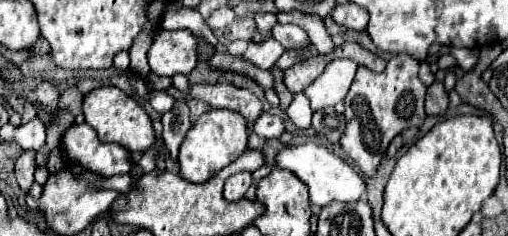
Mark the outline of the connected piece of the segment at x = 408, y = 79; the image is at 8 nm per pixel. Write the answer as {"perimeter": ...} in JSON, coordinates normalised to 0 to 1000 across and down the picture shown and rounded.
{"perimeter":[[[778,233],[766,250],[758,301],[730,309],[719,284],[707,284],[691,377],[679,411],[679,513],[683,547],[671,597],[679,648],[695,674],[703,716],[711,716],[722,750],[738,742],[750,674],[774,581],[809,538],[829,538],[837,513],[833,428],[837,428],[837,360],[821,326],[825,267],[805,250],[801,233]]]}

